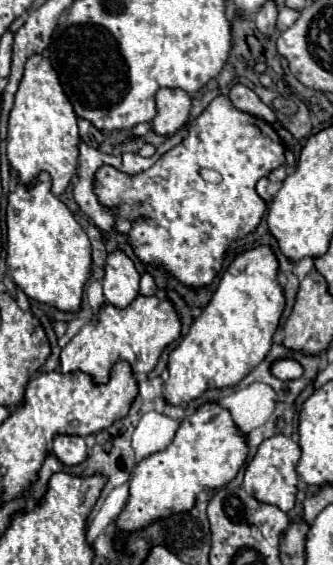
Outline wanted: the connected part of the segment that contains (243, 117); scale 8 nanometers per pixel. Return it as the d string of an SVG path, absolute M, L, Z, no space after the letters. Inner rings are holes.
M218 95L202 111L202 115L196 117L188 137L174 149L166 151L150 169L138 175L128 175L114 169L112 165L102 165L94 177L94 193L104 207L114 211L116 217L126 217L132 223L128 243L142 263L172 273L186 287L200 289L208 287L214 281L216 273L222 269L228 245L240 237L246 237L258 227L266 211L266 203L254 189L256 181L270 175L270 171L276 167L284 165L284 151L286 147L270 123L238 111L228 95ZM200 169L218 171L222 175L222 181L204 181L200 177Z

